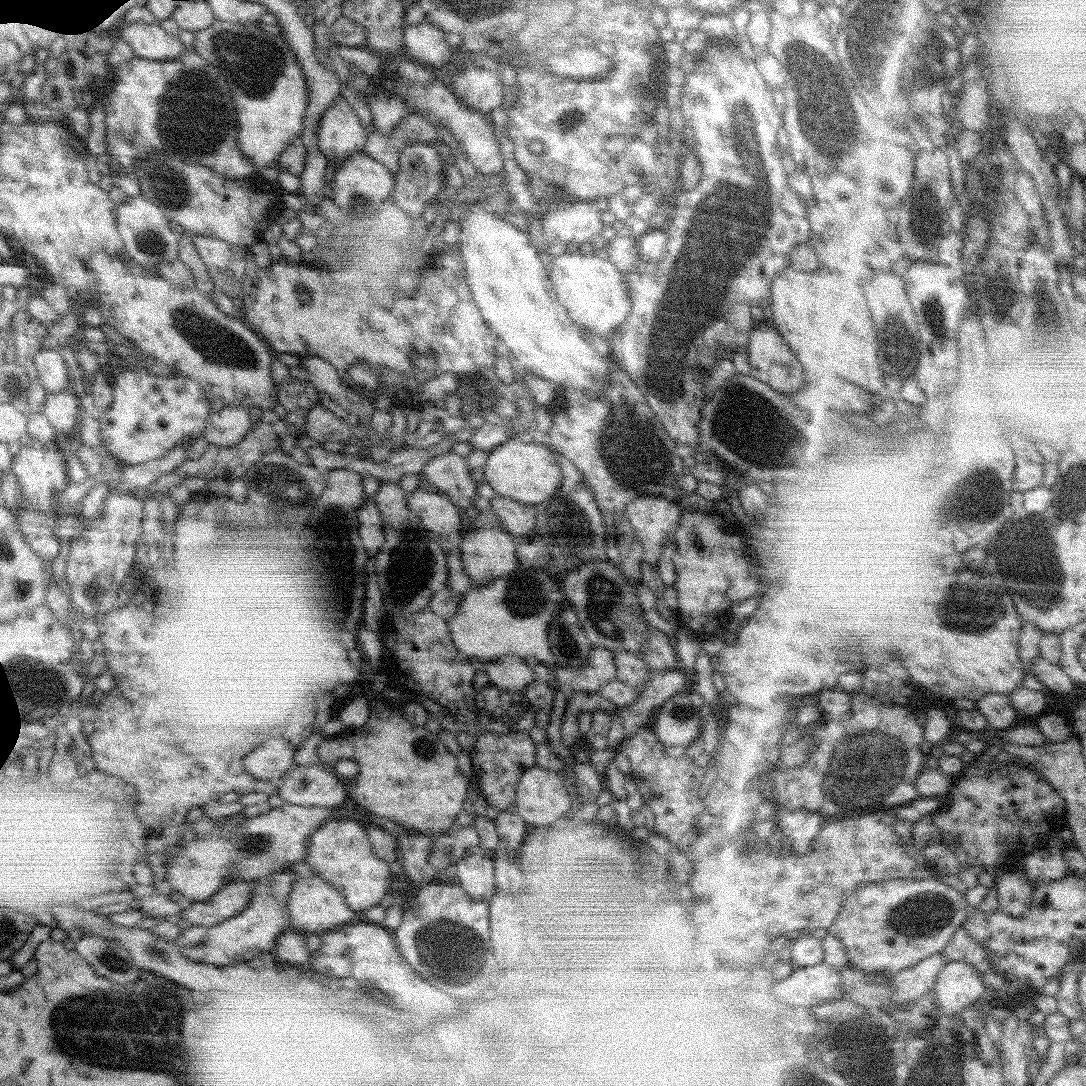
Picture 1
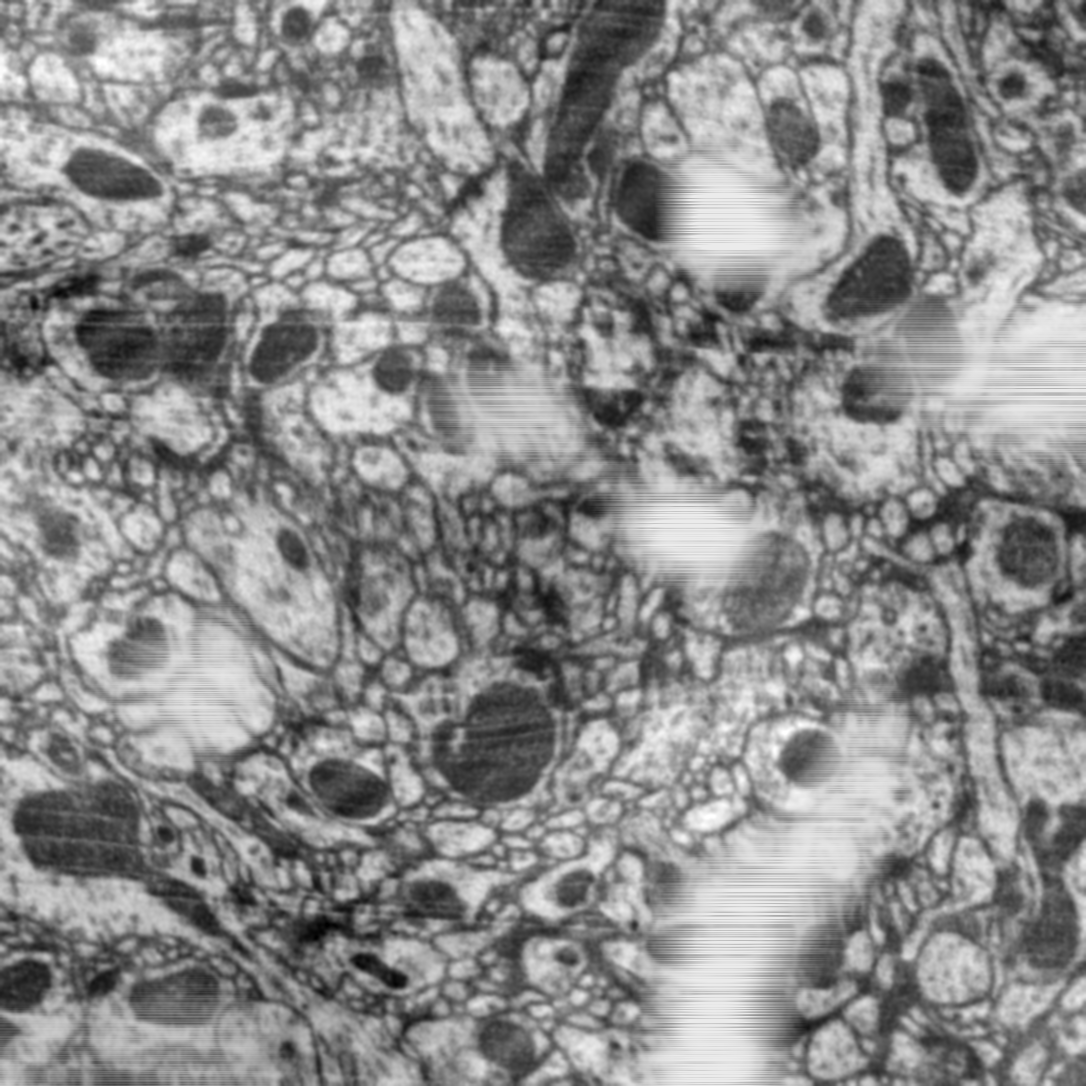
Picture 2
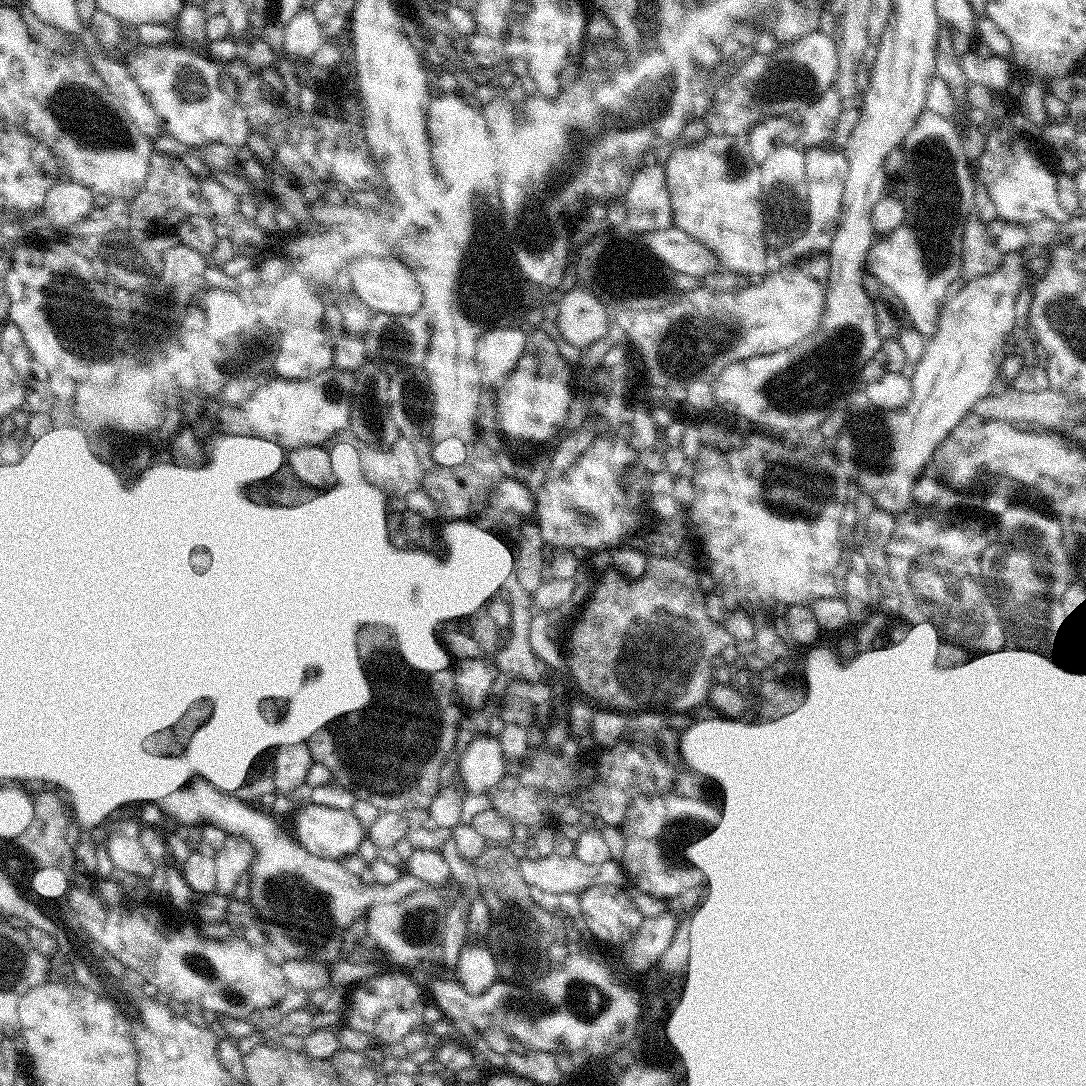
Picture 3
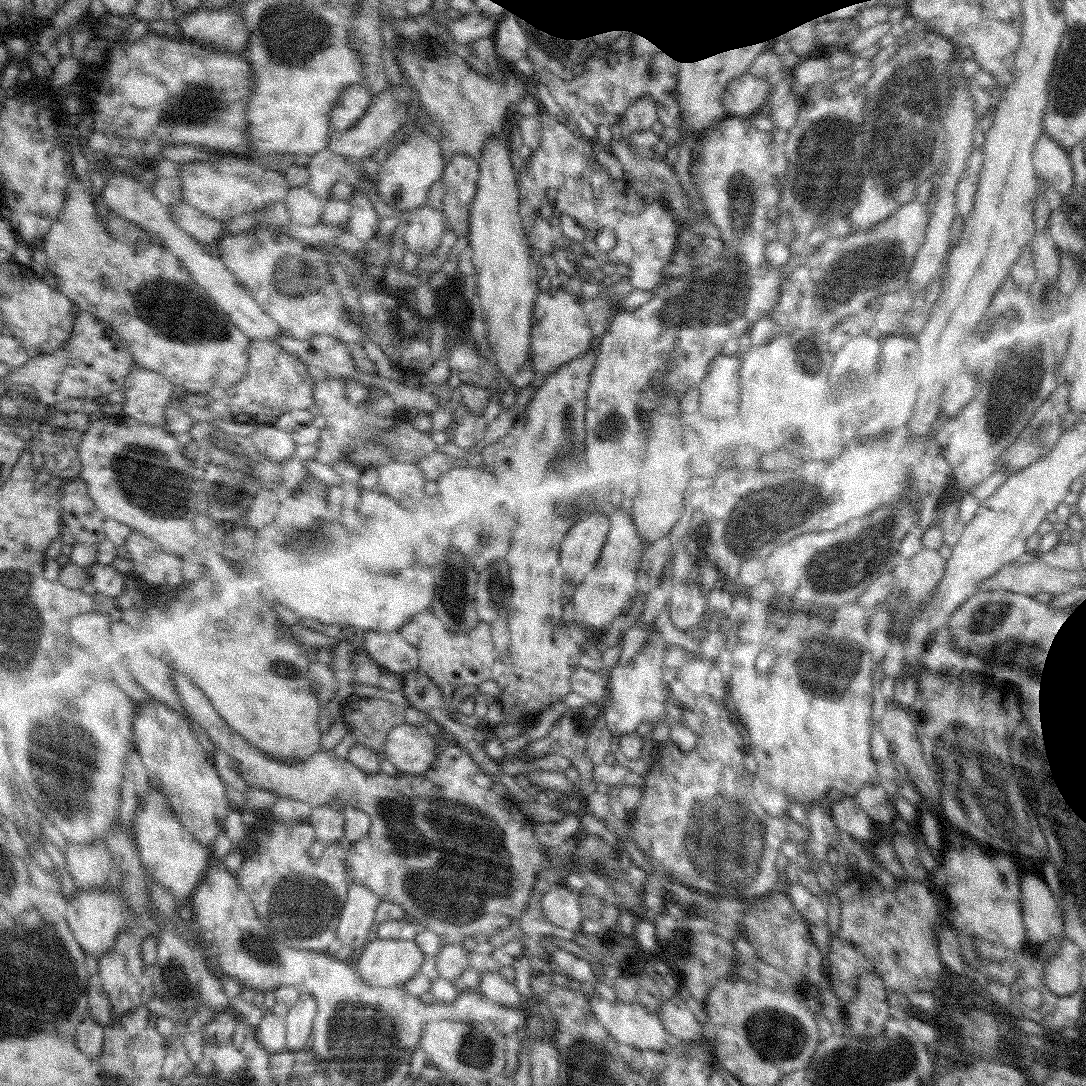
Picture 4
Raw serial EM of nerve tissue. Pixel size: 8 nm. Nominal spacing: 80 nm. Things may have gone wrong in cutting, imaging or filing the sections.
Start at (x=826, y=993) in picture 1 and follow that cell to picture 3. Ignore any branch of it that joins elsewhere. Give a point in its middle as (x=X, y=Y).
(x=558, y=873)

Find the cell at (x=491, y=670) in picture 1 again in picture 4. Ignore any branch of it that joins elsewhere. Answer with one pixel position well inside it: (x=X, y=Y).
(x=389, y=650)

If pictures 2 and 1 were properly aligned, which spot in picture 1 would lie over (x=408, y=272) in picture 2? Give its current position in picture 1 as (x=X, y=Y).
(x=513, y=488)

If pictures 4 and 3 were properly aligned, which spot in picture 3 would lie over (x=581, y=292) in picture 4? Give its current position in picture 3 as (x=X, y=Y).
(x=477, y=95)

